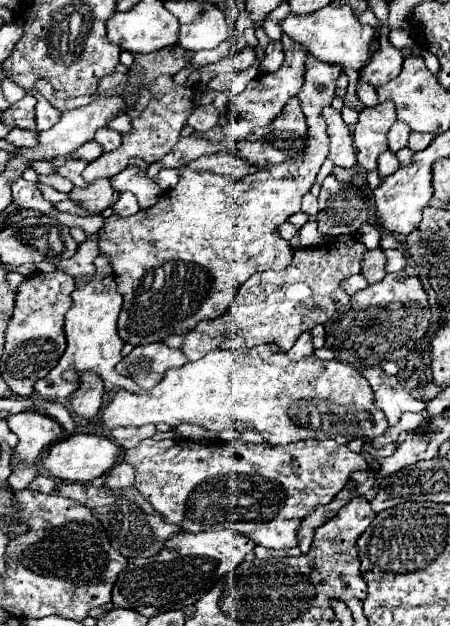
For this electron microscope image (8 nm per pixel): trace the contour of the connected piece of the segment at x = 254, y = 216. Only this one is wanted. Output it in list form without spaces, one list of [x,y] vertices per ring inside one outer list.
[[[311,55],[307,57],[305,65],[307,65],[305,85],[297,97],[301,101],[303,113],[309,123],[309,137],[307,137],[307,147],[299,159],[291,163],[281,163],[265,171],[257,171],[243,179],[213,175],[213,173],[197,173],[191,171],[189,167],[181,167],[179,185],[163,193],[153,207],[141,209],[131,217],[111,215],[109,219],[105,219],[99,247],[103,255],[111,257],[117,291],[123,295],[119,325],[121,325],[121,339],[125,343],[131,343],[135,347],[135,345],[165,341],[169,335],[185,335],[191,329],[195,329],[199,321],[215,319],[223,315],[233,303],[237,287],[245,283],[253,273],[267,271],[267,269],[281,271],[291,263],[293,249],[277,233],[277,227],[301,209],[301,197],[311,191],[319,167],[329,153],[329,137],[325,131],[325,121],[321,119],[321,109],[331,103],[335,93],[335,81],[341,73],[339,67],[321,63]]]

